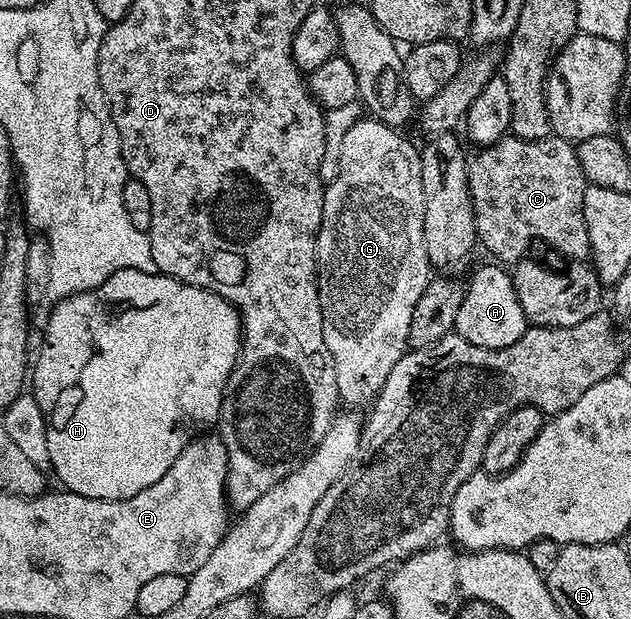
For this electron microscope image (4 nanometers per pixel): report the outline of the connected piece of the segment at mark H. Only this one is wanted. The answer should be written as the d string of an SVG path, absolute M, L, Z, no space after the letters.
M137 269L118 271L98 288L57 300L53 305L56 306L48 317L48 330L44 333L40 354L37 357L35 354L34 364L30 369L30 392L38 407L42 407L42 415L46 419L46 444L50 450L51 472L56 473L57 479L64 484L61 486L67 492L107 501L130 499L138 495L138 491L154 487L154 483L158 483L158 479L162 479L162 475L166 475L166 471L174 467L174 459L182 455L185 447L196 440L201 431L211 430L208 428L211 425L213 428L219 422L224 388L228 376L232 374L232 368L236 366L236 358L240 356L240 311L226 298L211 293L209 289L187 285L159 271L147 273Z

